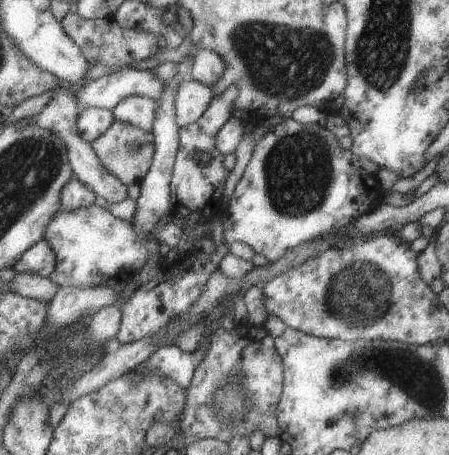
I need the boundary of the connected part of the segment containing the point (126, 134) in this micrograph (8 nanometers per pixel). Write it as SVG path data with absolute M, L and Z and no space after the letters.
M114 121L105 133L91 142L100 162L127 189L128 198L138 200L141 195L143 180L150 170L155 153L155 138L152 132L146 133L140 127Z

